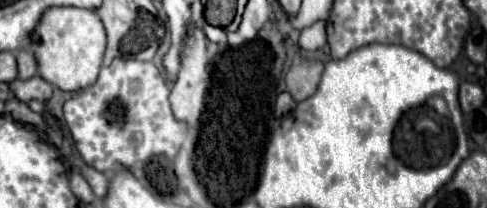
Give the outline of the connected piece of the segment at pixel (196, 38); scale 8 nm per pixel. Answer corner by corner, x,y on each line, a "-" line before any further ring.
196,23
186,31
186,39
180,53
180,73
170,93
170,103
176,119
196,123
204,105
208,87
208,57
206,35

